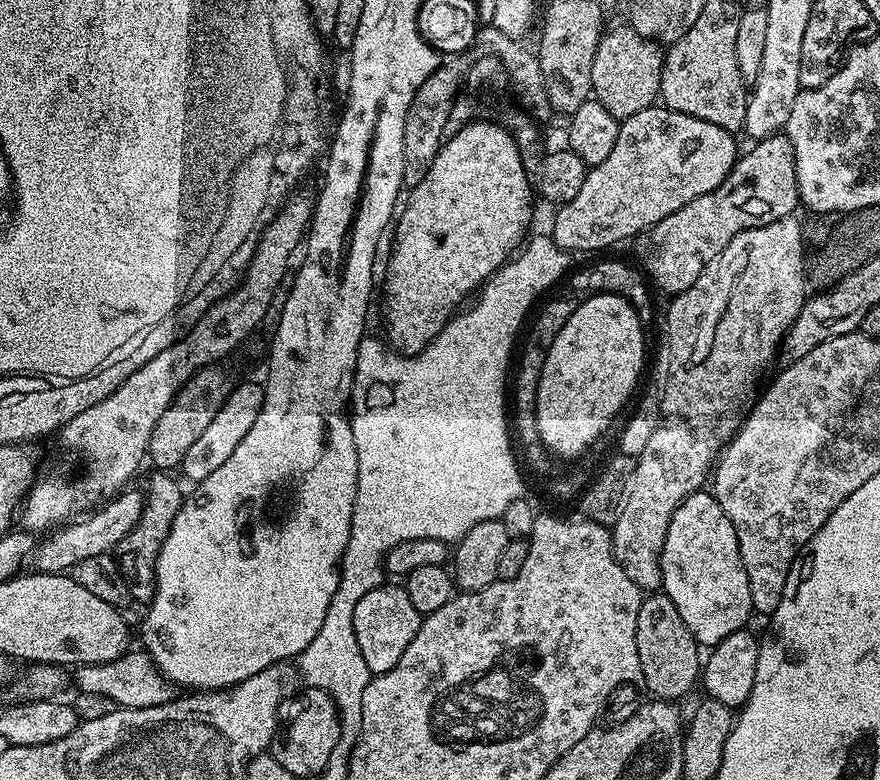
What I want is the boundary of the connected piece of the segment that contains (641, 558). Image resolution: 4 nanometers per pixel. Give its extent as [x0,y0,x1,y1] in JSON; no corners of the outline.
[610,422,718,590]

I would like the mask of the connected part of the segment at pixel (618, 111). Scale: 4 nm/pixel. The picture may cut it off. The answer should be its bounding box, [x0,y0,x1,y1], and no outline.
[590,23,665,122]

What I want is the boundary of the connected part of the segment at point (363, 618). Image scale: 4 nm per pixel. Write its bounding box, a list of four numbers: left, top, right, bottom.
[354,583,422,674]

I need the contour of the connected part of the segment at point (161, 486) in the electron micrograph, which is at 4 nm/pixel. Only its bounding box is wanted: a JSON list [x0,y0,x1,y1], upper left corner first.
[115,470,186,601]

